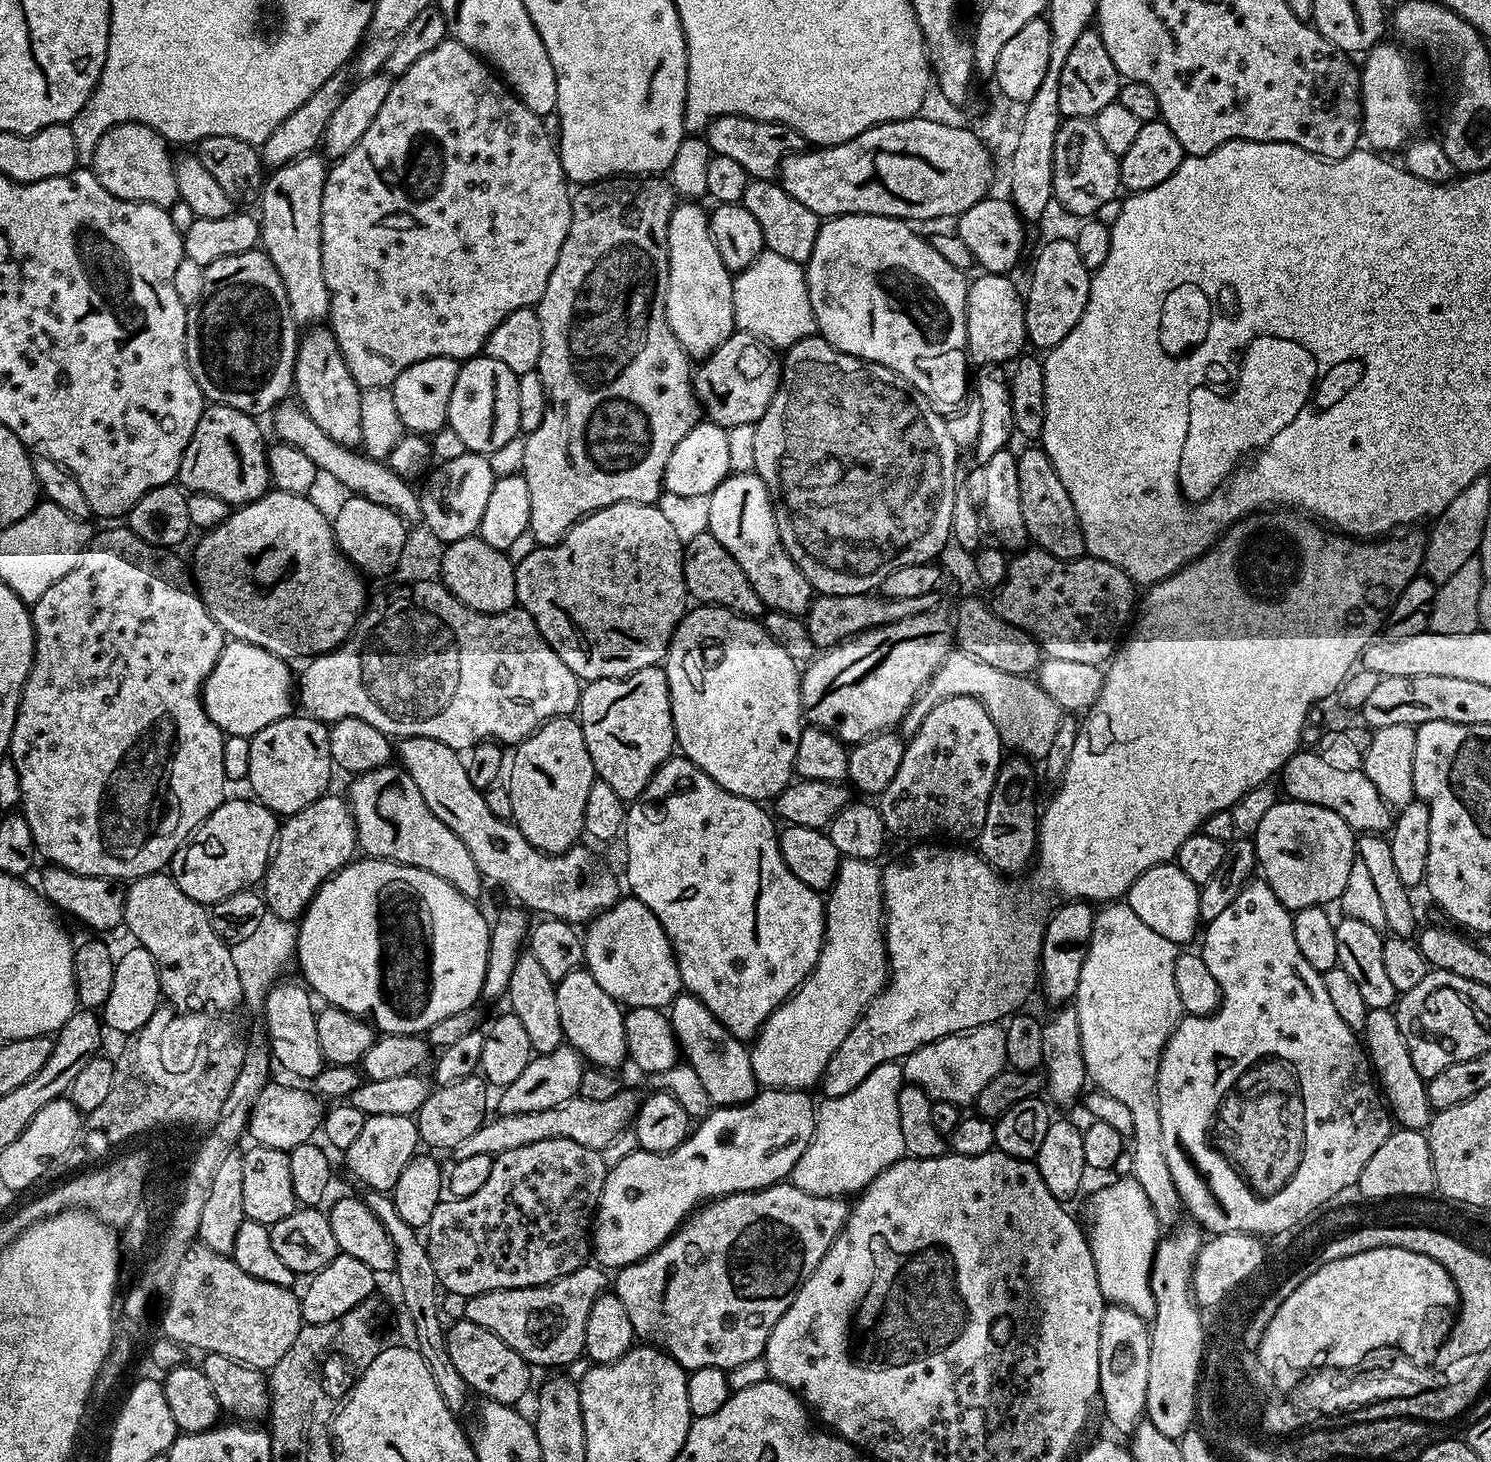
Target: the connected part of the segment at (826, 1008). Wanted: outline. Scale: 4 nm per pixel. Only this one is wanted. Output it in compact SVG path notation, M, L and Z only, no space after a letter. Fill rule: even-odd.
M841 859L840 868L836 871L836 880L832 883L830 891L826 896L826 907L824 910L824 944L820 948L820 957L818 962L808 973L808 979L801 984L783 1005L776 1009L773 1016L764 1024L758 1035L755 1037L754 1043L751 1045L752 1053L752 1069L756 1075L757 1085L764 1088L799 1088L801 1090L811 1089L811 1084L819 1085L822 1077L828 1070L828 1063L834 1054L834 1050L838 1050L838 1046L842 1046L844 1039L850 1034L850 1030L858 1022L860 1015L864 1013L869 1002L871 1002L879 992L883 992L885 983L888 978L888 949L884 946L884 888L880 885L880 877L882 875L879 867L870 860L850 860Z

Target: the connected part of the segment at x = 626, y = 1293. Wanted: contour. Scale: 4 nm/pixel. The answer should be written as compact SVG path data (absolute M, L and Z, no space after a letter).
M790 1182L771 1184L768 1188L760 1188L756 1192L735 1192L729 1196L721 1196L719 1200L707 1201L703 1206L689 1215L688 1219L676 1229L664 1245L654 1250L646 1258L633 1264L627 1264L619 1269L614 1276L614 1295L620 1299L622 1306L626 1306L626 1314L630 1314L630 1326L641 1341L655 1346L681 1364L686 1370L714 1366L731 1370L737 1368L742 1362L759 1360L764 1354L764 1343L770 1338L772 1328L786 1314L786 1310L794 1302L798 1290L810 1278L822 1258L828 1253L828 1247L836 1241L836 1236L843 1230L848 1220L850 1204L847 1199L838 1196L815 1196L798 1190Z

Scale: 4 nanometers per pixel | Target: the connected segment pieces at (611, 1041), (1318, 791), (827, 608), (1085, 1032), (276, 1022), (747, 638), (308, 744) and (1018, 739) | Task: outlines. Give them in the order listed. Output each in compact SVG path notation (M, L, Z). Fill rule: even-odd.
M577 970L566 974L566 978L562 978L555 985L555 990L563 1039L575 1048L589 1065L599 1066L605 1070L619 1069L619 1064L625 1063L628 1055L624 1012L621 1005L617 1004L614 998L610 998L610 994L606 994L606 990L602 990L602 986L598 986L598 982L594 982L594 978L586 970Z
M1297 750L1284 763L1279 773L1278 780L1284 783L1283 795L1287 799L1334 810L1334 814L1345 820L1357 834L1384 834L1391 829L1394 823L1393 809L1378 794L1374 782L1370 782L1370 778L1363 770L1338 770L1322 762L1319 751L1304 751Z
M820 594L813 599L812 605L808 607L806 613L810 642L814 642L814 646L818 650L832 648L834 645L842 643L843 640L848 640L852 636L866 631L867 628L877 628L907 616L913 616L933 607L933 604L932 596L889 600L883 594L846 594L845 596Z
M1112 902L1101 908L1104 909L1095 913L1096 921L1074 997L1078 1026L1082 1030L1082 1058L1086 1062L1089 1081L1099 1091L1110 1094L1110 1098L1118 1098L1118 1102L1130 1109L1136 1127L1130 1140L1131 1179L1136 1180L1146 1193L1146 1198L1150 1198L1154 1218L1158 1218L1161 1229L1171 1230L1181 1223L1182 1205L1174 1178L1170 1178L1170 1166L1166 1166L1166 1154L1162 1154L1162 1122L1158 1118L1156 1079L1160 1051L1182 1019L1178 987L1174 982L1178 946L1170 942L1170 938L1162 938L1162 934L1150 930L1150 926L1146 926L1146 922L1142 922L1142 918L1130 910L1127 902Z
M279 982L273 983L268 997L264 1000L262 1021L267 1029L267 1042L271 1059L281 1064L292 1076L301 1076L304 1082L315 1081L322 1067L322 1057L318 1046L317 1009L312 1008L313 997L307 991L284 992Z
M715 604L689 607L680 619L679 626L674 630L672 641L668 647L668 655L664 657L662 667L668 679L676 743L684 759L702 769L710 779L718 782L718 786L730 790L730 794L738 794L747 800L771 801L779 796L789 784L793 783L794 765L798 754L798 738L802 731L802 713L800 710L801 673L798 671L796 661L790 658L790 654L786 654L786 650L782 650L782 646L778 646L778 642L774 642L774 638L770 638L770 634L766 634L763 623L747 616L740 616L728 608L717 608Z
M293 714L258 730L250 737L246 784L252 787L251 795L280 818L294 815L325 795L334 773L328 731L325 721L314 720L307 714Z
M953 650L924 683L914 702L910 702L910 708L906 710L898 725L900 739L905 742L911 740L926 714L934 710L939 700L958 696L969 696L982 702L982 706L986 706L986 714L990 714L998 730L1001 745L1008 747L1009 744L1013 748L1013 753L1025 758L1031 757L1031 752L1047 752L1048 744L1054 742L1054 734L1058 734L1058 707L1054 699L1050 698L1050 694L1035 679L1018 674L1006 674L1006 670L997 670L987 662L974 658L974 654Z

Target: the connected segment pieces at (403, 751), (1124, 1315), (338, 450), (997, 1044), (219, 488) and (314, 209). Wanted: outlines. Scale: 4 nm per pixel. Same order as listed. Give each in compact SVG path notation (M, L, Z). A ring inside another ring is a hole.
M406 736L395 745L394 752L399 767L414 778L414 786L418 786L422 798L426 798L426 806L430 806L434 818L440 819L442 826L450 826L450 830L462 838L481 877L485 881L493 880L502 891L509 892L517 905L573 926L584 926L621 899L621 881L619 884L615 874L592 857L590 849L577 846L569 852L543 852L526 842L515 823L493 814L490 806L486 806L484 792L470 782L465 757L457 749L434 738Z
M1108 1304L1102 1314L1102 1330L1098 1334L1098 1374L1100 1375L1099 1403L1104 1403L1108 1420L1124 1434L1130 1434L1145 1419L1146 1382L1150 1382L1149 1321L1138 1318L1132 1310Z
M281 403L270 416L277 434L280 435L277 437L283 443L302 450L302 454L306 454L306 458L310 458L314 462L317 470L323 475L325 472L326 475L333 476L345 488L345 493L365 496L370 502L378 502L378 506L386 506L397 512L405 522L421 519L417 489L415 487L412 489L413 485L407 479L396 473L385 461L374 460L363 451L347 448L334 442L334 438L330 438L330 434L324 433L318 427L318 422L314 422L314 418L310 418L310 414L306 414L299 403L288 403Z
M999 1023L984 1024L981 1028L971 1028L969 1032L961 1032L958 1036L947 1036L941 1040L930 1042L904 1057L902 1061L904 1079L909 1084L916 1084L933 1100L945 1100L957 1106L971 1105L978 1098L978 1094L982 1094L982 1086L986 1086L986 1082L990 1082L990 1078L994 1078L999 1072L1005 1071L1005 1046L1004 1030Z
M209 403L204 409L202 418L198 418L198 426L194 426L194 434L184 451L180 463L179 483L189 493L209 492L214 498L222 498L229 506L248 504L263 496L270 488L268 475L268 454L266 439L260 433L257 417L247 416L242 410L234 410L225 404Z
M320 154L299 156L267 173L258 197L260 244L274 262L274 270L286 286L292 317L297 329L307 330L328 320L330 294L322 278L322 194L329 165Z

